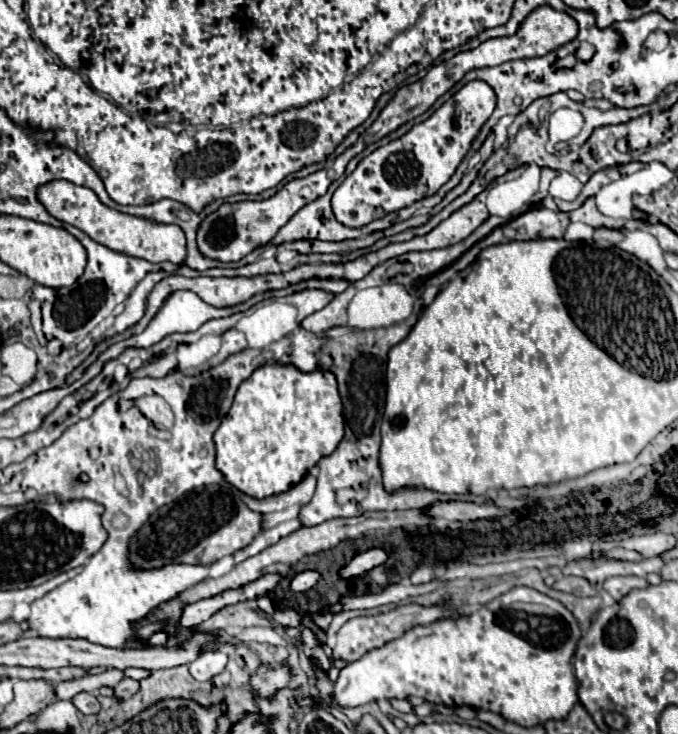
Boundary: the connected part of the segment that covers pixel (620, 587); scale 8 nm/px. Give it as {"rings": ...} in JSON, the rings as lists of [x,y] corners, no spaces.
{"rings":[[[610,577],[604,581],[604,589],[618,601],[628,595],[632,589],[644,589],[648,581],[644,577]]]}

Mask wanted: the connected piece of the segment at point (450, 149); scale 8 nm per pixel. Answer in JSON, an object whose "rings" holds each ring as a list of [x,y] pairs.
{"rings":[[[470,81],[454,93],[432,117],[414,125],[404,137],[378,147],[360,161],[332,197],[332,211],[346,227],[362,227],[388,213],[410,207],[414,201],[434,195],[458,169],[496,107],[494,91],[488,83]]]}

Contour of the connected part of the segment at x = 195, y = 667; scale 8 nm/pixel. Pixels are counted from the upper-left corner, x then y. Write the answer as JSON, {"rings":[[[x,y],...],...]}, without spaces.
{"rings":[[[204,651],[194,663],[190,663],[190,675],[196,681],[208,681],[226,667],[228,655],[224,651]]]}

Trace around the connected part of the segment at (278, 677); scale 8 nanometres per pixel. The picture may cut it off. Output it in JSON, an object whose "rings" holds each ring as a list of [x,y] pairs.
{"rings":[[[280,663],[278,667],[270,667],[270,665],[260,665],[252,675],[250,675],[250,681],[248,685],[252,687],[252,693],[256,697],[262,697],[262,699],[272,699],[278,689],[284,689],[288,687],[290,683],[290,667]]]}

